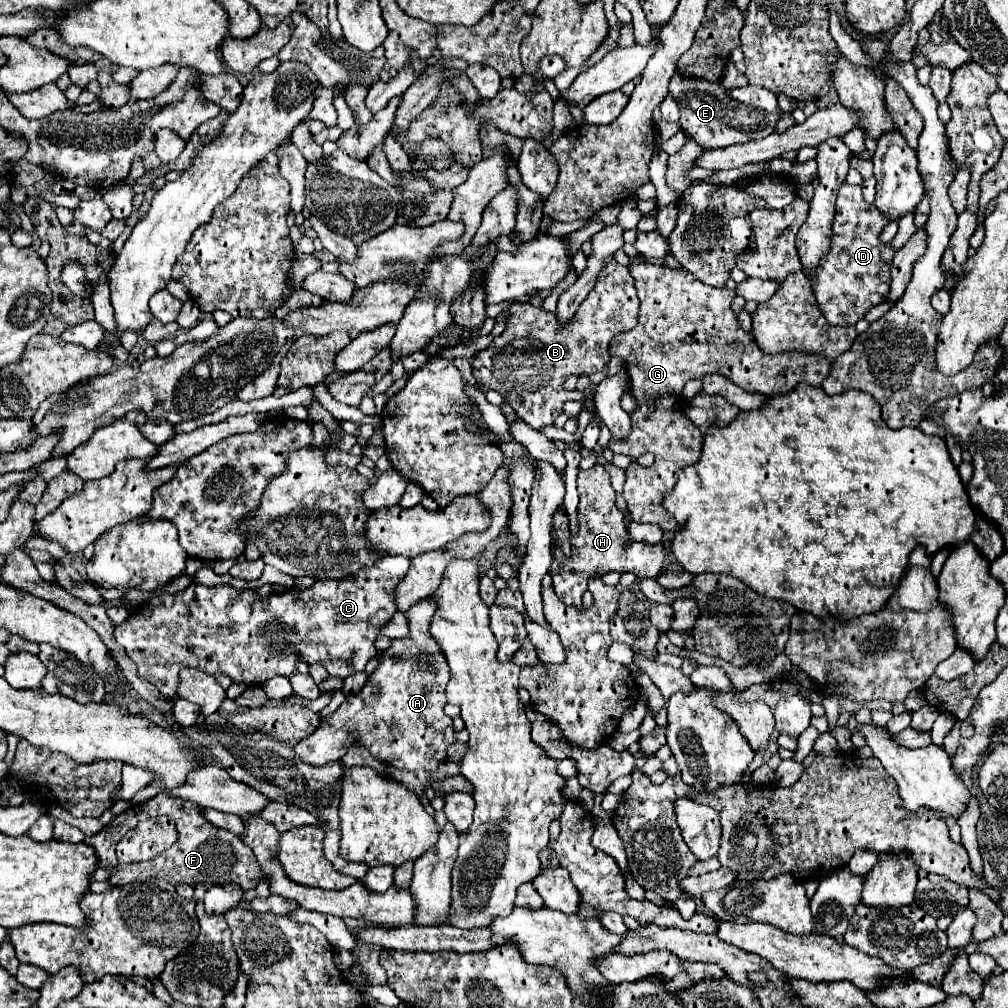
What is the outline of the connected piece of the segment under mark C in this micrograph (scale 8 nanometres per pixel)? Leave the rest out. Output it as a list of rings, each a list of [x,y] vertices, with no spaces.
[[[384,556],[372,568],[364,568],[358,576],[348,580],[318,580],[310,590],[290,588],[284,594],[270,594],[266,598],[256,596],[256,590],[236,590],[228,584],[192,584],[182,592],[164,592],[144,602],[124,624],[116,626],[114,638],[124,646],[128,658],[136,664],[138,674],[172,700],[178,698],[178,672],[182,668],[198,668],[208,674],[224,672],[234,682],[258,686],[274,676],[290,676],[296,672],[296,662],[320,662],[330,676],[348,678],[362,672],[378,654],[374,640],[380,634],[380,626],[384,626],[396,612],[392,592],[398,582],[402,582],[402,576],[406,576],[408,566],[410,558],[406,556]]]

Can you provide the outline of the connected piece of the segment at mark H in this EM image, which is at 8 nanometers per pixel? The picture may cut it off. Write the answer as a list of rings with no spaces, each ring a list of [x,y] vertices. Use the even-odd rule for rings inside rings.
[[[596,464],[590,470],[580,470],[578,482],[580,482],[578,484],[580,532],[578,536],[570,536],[572,556],[566,558],[564,562],[554,560],[550,566],[550,574],[558,598],[568,606],[582,608],[582,594],[586,592],[586,582],[590,576],[602,576],[608,570],[616,570],[616,572],[634,572],[636,576],[656,578],[662,572],[662,564],[664,564],[664,544],[632,542],[630,546],[624,546],[626,542],[624,516],[616,506],[616,492],[610,484],[610,474],[604,470],[602,464]]]

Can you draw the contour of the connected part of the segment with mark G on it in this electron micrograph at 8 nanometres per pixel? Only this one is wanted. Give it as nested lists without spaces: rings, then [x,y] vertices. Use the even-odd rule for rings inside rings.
[[[632,262],[628,270],[640,298],[640,316],[636,328],[618,334],[610,342],[610,356],[624,360],[636,408],[630,416],[632,430],[626,440],[610,436],[608,448],[614,454],[654,454],[650,468],[632,464],[626,470],[624,500],[634,522],[658,524],[664,530],[678,532],[678,522],[662,508],[662,496],[674,488],[680,470],[698,462],[704,442],[702,432],[684,416],[684,410],[678,410],[684,384],[704,374],[720,374],[750,392],[780,396],[794,390],[800,382],[820,386],[830,372],[830,362],[818,354],[800,352],[766,356],[756,340],[740,328],[731,308],[736,292],[726,286],[706,286],[690,272],[672,270],[662,264]]]

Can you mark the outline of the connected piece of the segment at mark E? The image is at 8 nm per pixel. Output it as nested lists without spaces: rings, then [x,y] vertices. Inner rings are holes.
[[[678,72],[670,80],[670,96],[680,104],[680,126],[682,132],[694,138],[702,148],[726,148],[732,144],[744,144],[750,140],[766,138],[774,132],[778,116],[750,108],[746,104],[736,104],[724,90],[722,84],[708,84],[706,80],[694,80],[680,76]]]

